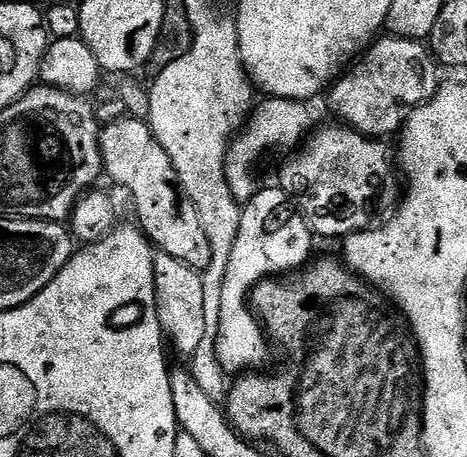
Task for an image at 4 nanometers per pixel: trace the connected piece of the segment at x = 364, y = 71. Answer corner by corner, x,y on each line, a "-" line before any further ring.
382,35
377,38
349,66
348,71
343,72
341,76
333,82
332,88
329,90
330,109
335,113
337,120
341,124
355,129
357,133
362,133
366,137
375,139
389,138
389,133
397,134
405,125
407,116
411,109
431,101
435,93
440,88
440,80
438,81
439,66
431,56
429,48
421,41
413,41
407,37
392,37

